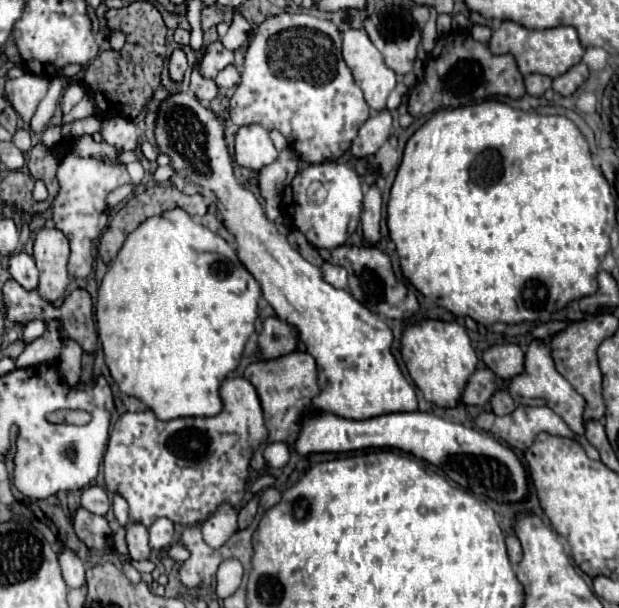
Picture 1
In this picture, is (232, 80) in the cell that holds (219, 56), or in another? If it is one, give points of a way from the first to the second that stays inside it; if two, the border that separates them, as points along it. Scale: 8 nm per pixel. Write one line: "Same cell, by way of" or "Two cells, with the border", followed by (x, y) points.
Two cells, with the border (215, 79), (221, 70), (227, 68), (230, 64), (233, 63)

